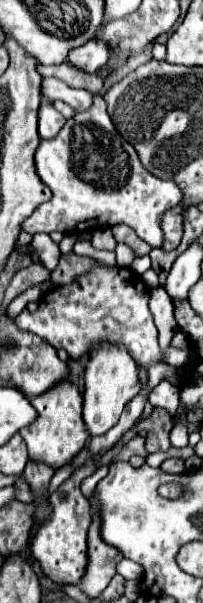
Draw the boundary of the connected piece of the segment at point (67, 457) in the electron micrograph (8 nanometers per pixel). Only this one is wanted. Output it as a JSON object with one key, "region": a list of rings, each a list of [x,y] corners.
{"region":[[[65,378],[59,384],[55,384],[51,390],[43,392],[41,396],[31,398],[31,404],[37,410],[37,420],[19,432],[29,448],[29,458],[33,458],[37,462],[45,462],[53,468],[61,468],[61,466],[69,464],[73,460],[73,456],[77,456],[79,450],[89,440],[89,434],[87,434],[83,418],[81,418],[83,398],[81,398],[79,388]]]}

